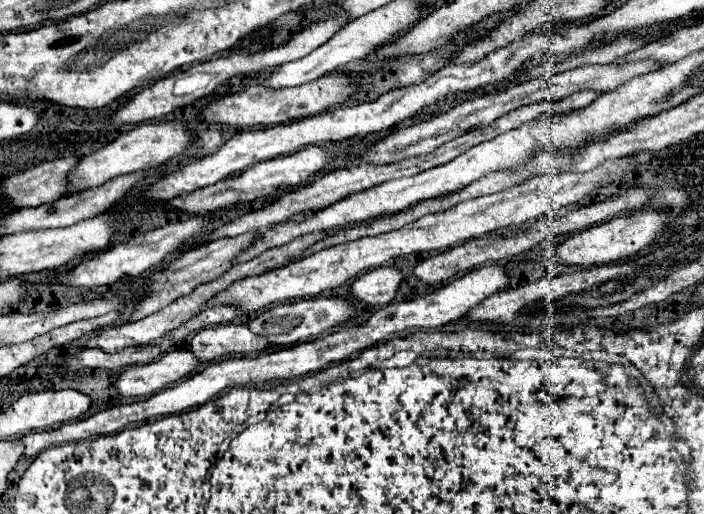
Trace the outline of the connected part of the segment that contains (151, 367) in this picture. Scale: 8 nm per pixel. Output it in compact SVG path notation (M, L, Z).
M172 350L158 362L130 366L122 372L114 386L124 398L148 398L196 370L198 360L188 350Z

